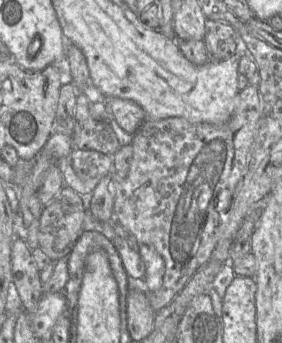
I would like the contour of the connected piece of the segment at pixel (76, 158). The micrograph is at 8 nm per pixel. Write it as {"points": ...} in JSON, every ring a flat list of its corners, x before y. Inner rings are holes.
{"points":[[74,148,66,158,57,162,60,162,65,185,81,196,88,196,99,181,112,172,112,156,95,150]]}

